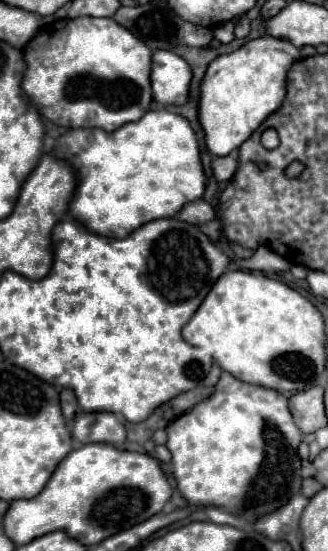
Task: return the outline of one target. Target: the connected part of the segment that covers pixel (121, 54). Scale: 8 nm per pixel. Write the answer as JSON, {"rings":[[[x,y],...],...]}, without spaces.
{"rings":[[[63,18],[53,24],[43,26],[31,42],[23,48],[25,54],[25,74],[21,88],[29,96],[31,104],[47,120],[65,126],[65,128],[101,128],[113,132],[115,128],[139,120],[151,106],[151,50],[127,32],[121,24],[115,24],[113,18]]]}

